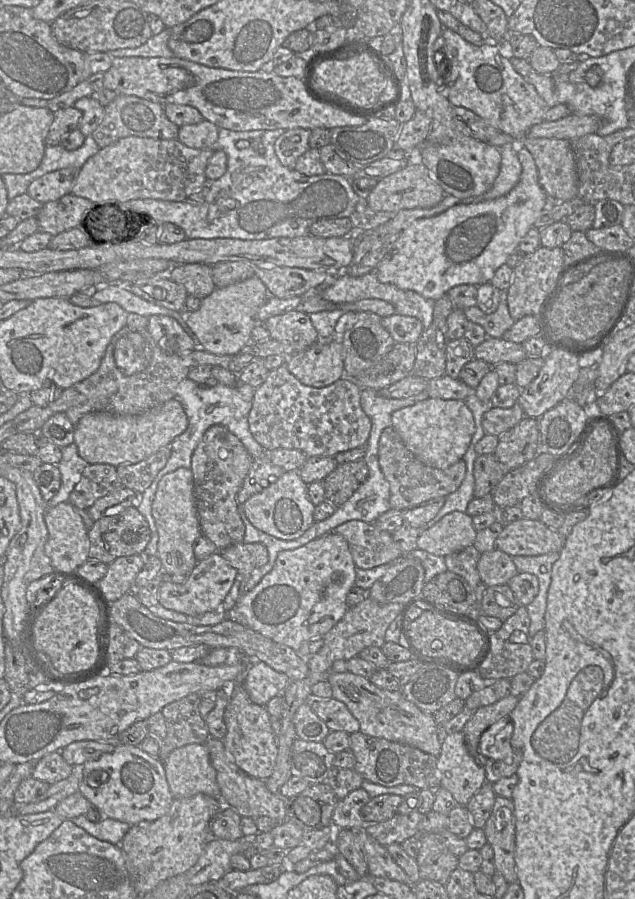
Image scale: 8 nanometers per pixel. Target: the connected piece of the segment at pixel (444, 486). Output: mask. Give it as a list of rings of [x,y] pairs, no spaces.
[[[392,426],[386,427],[380,435],[378,460],[380,469],[390,484],[390,507],[397,510],[406,510],[448,496],[459,488],[466,474],[466,464],[463,459],[446,469],[423,464],[406,448]]]

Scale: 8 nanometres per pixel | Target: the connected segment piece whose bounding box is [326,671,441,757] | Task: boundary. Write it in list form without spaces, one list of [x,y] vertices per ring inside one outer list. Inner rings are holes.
[[[329,672],[326,680],[330,683],[333,698],[343,702],[360,725],[359,732],[377,738],[417,748],[438,757],[441,751],[438,737],[438,724],[433,715],[424,713],[405,698],[400,691],[378,688],[369,679],[351,672]]]

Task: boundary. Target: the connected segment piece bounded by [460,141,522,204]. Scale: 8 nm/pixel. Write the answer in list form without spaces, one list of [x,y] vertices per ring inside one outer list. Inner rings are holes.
[[[517,142],[507,143],[499,149],[501,155],[500,170],[492,187],[476,197],[461,199],[460,204],[480,203],[502,197],[518,183],[522,166],[518,159]]]

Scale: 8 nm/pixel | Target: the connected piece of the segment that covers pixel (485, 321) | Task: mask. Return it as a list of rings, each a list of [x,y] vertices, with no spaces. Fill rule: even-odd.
[[[500,292],[500,301],[493,313],[484,313],[476,305],[463,310],[469,322],[481,325],[487,337],[501,338],[514,324],[507,305],[507,292]]]

